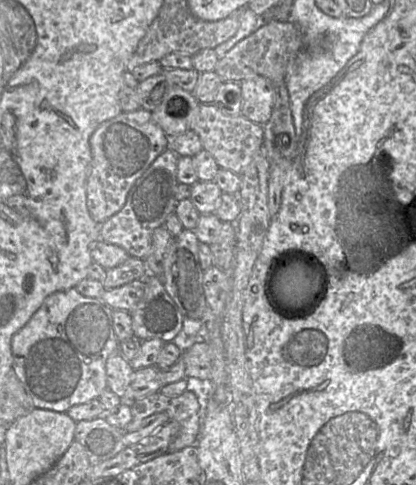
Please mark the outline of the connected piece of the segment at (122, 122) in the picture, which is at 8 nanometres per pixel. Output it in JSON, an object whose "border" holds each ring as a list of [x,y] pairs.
{"border":[[[144,109],[122,112],[98,126],[90,137],[92,161],[86,181],[86,203],[94,221],[102,224],[122,209],[137,180],[169,148],[169,141],[152,113]]]}

